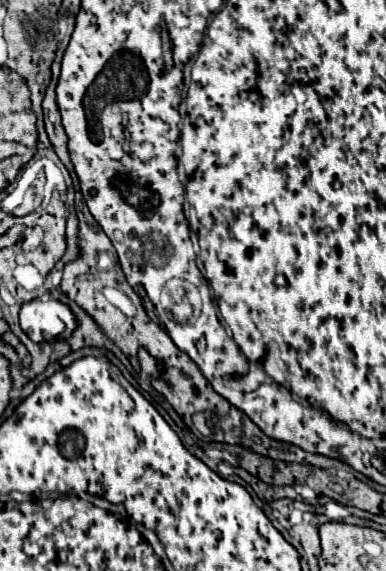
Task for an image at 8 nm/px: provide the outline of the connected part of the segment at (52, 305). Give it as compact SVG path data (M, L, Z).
M35 298L21 306L19 324L33 342L47 342L53 338L69 338L75 328L75 318L59 300Z

